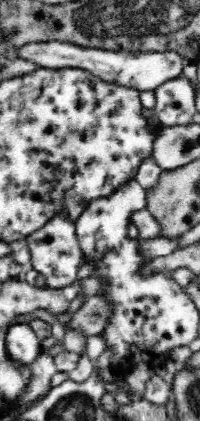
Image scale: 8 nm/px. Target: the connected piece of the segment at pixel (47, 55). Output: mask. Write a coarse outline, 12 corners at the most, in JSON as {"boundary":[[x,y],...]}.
{"boundary":[[32,42],[16,52],[37,68],[81,68],[140,92],[182,76],[174,50]]}

